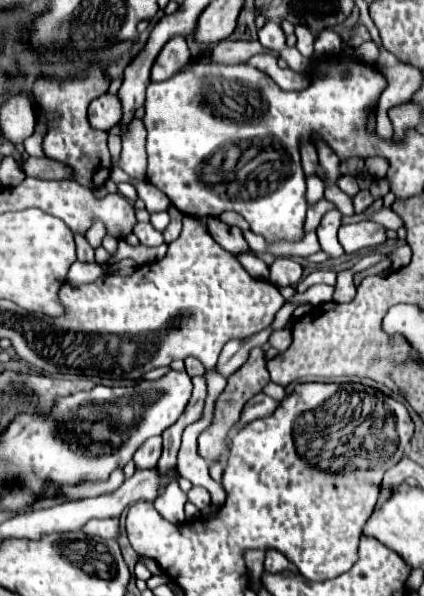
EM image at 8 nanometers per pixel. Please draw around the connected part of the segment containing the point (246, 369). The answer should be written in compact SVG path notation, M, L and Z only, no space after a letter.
M253 348L249 352L249 360L235 372L229 376L225 390L219 394L219 398L215 400L215 408L213 408L213 422L207 430L203 430L199 434L199 454L209 462L209 464L223 464L227 460L229 448L227 448L227 440L235 428L235 424L239 422L239 416L243 412L243 406L249 402L249 398L253 398L257 392L263 392L263 388L269 382L269 372L267 372L267 358L265 358L265 350L263 348Z

